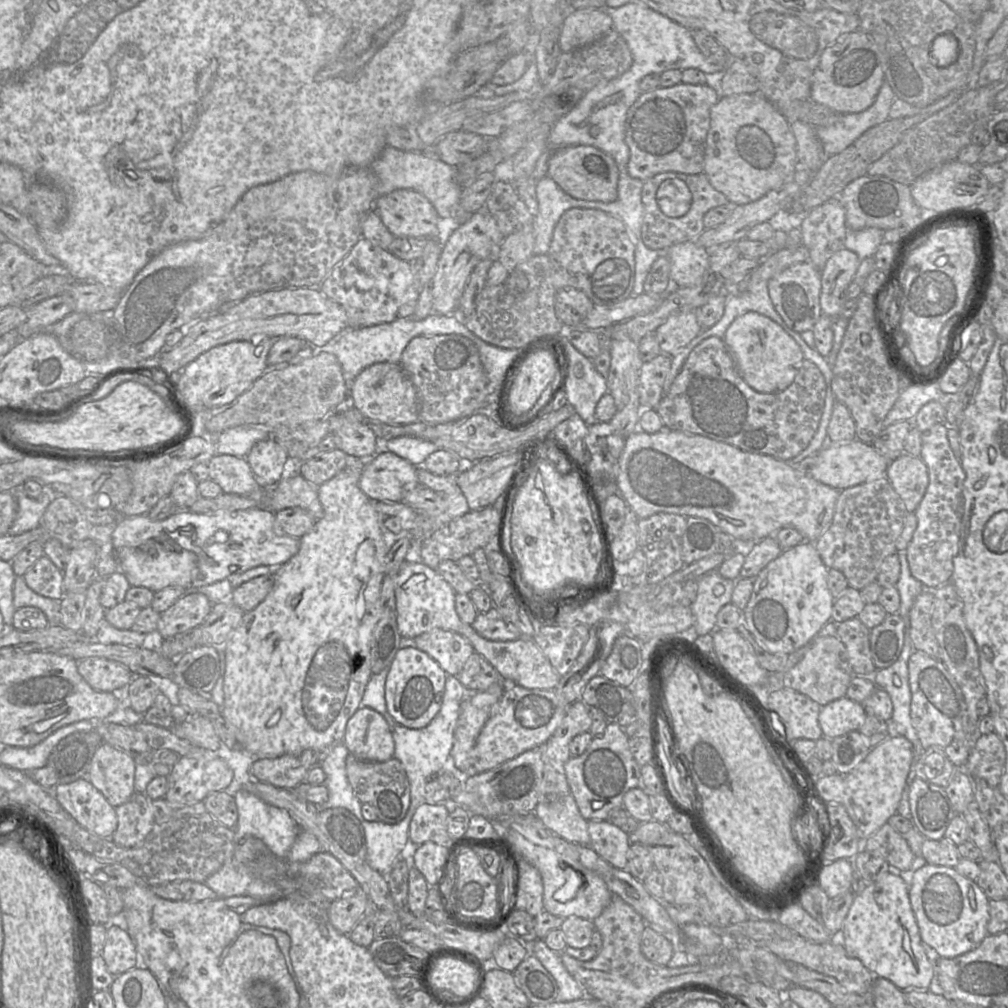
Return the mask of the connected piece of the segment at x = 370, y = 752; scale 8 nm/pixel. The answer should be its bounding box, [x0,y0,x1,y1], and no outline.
[343,707,394,762]

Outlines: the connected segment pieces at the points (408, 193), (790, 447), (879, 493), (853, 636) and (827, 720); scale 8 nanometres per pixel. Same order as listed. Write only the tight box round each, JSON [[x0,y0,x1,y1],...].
[[374,189,440,238],[656,337,826,461],[815,477,907,591],[836,617,877,676],[818,696,867,739]]

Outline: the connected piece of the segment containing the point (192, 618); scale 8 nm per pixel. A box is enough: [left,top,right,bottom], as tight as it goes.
[155,593,213,640]

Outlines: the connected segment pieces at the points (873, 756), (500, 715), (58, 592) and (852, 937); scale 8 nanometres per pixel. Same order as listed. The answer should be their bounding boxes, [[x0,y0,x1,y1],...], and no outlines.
[[843,736,913,840],[473,683,569,772],[22,555,66,599],[838,871,934,990]]

